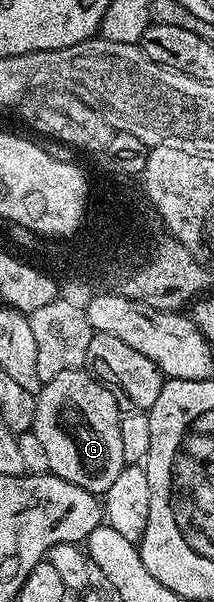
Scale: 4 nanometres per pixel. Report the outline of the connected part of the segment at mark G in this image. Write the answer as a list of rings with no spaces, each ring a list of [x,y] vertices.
[[[89,370],[56,373],[52,381],[41,384],[32,429],[48,456],[49,474],[88,489],[91,496],[105,493],[127,466],[120,445],[122,416],[116,397]]]

